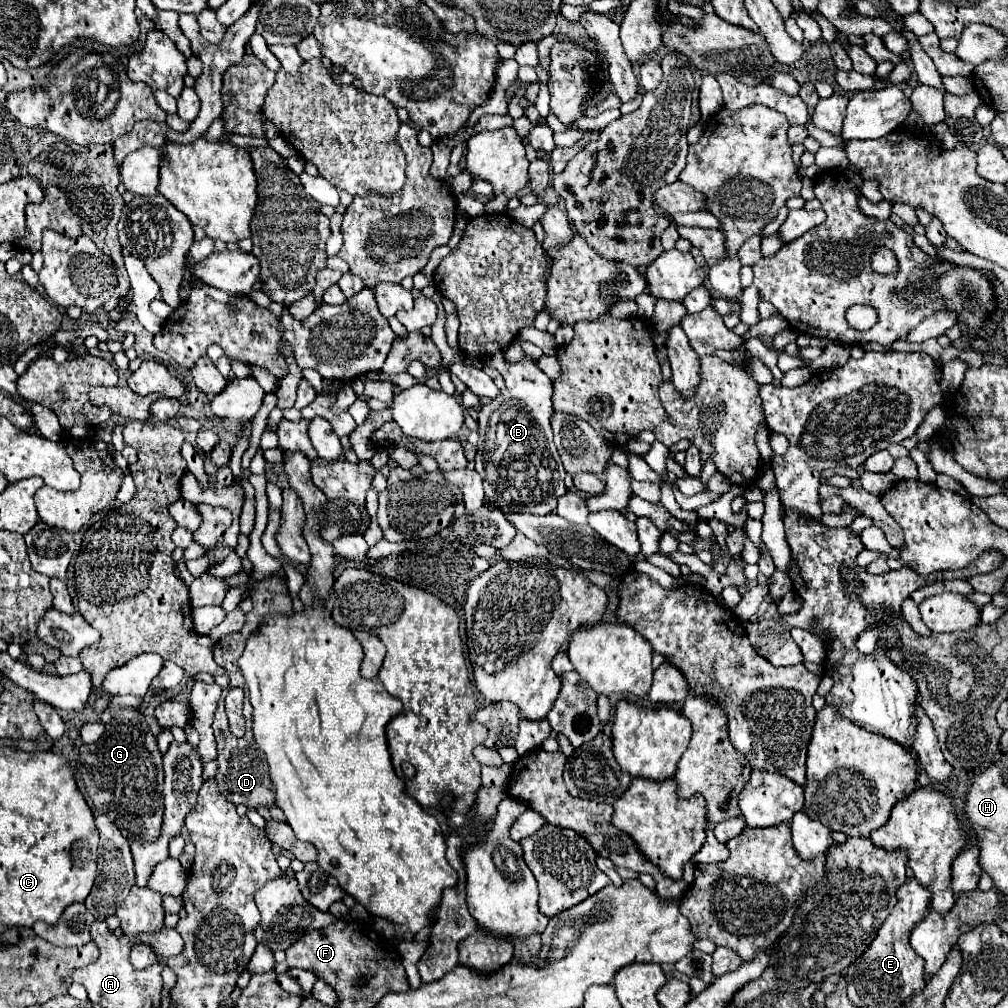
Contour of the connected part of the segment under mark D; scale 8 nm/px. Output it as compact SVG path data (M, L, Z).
M222 700L218 701L217 709L214 713L214 735L216 735L216 743L218 743L218 771L216 771L216 783L222 791L222 795L226 795L226 799L234 805L246 805L248 809L258 809L258 807L272 807L274 805L274 783L270 779L268 773L268 763L266 757L262 755L262 751L252 751L254 747L254 737L250 731L250 717L246 719L248 723L248 731L242 739L234 737L228 729L228 721L226 721L225 707L222 707Z

